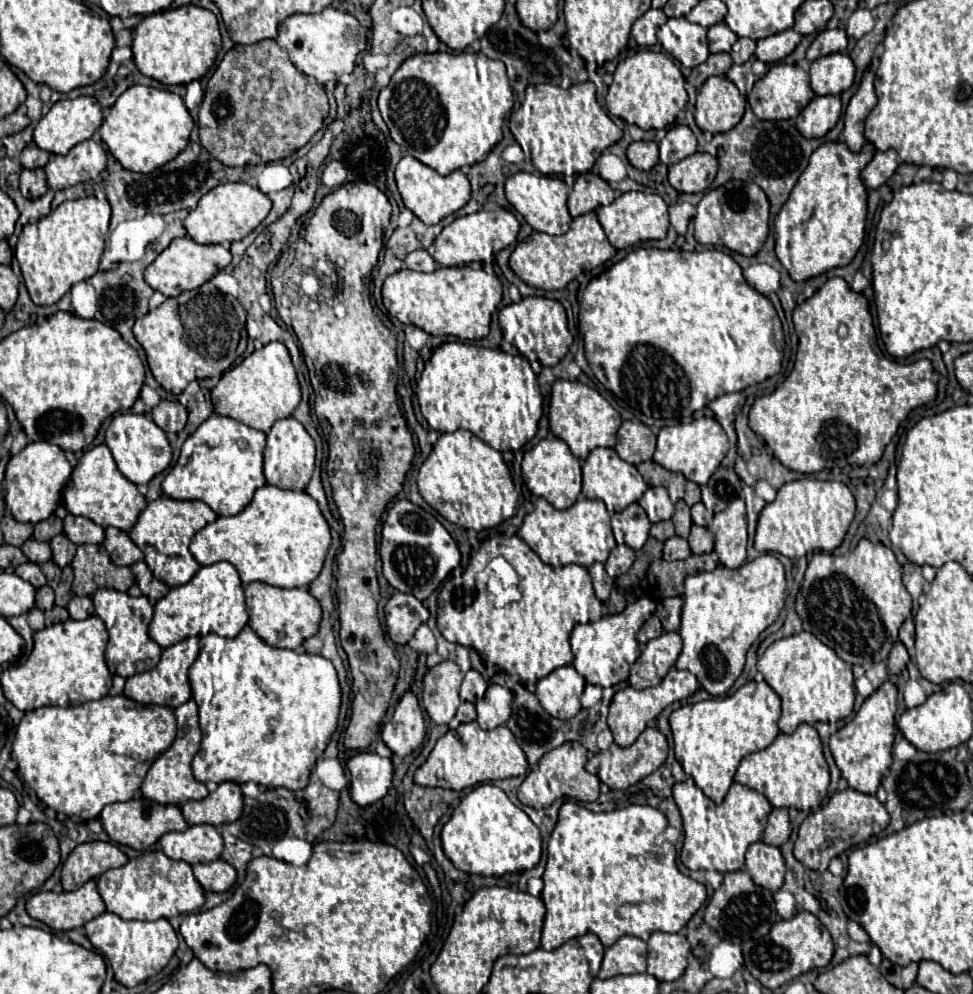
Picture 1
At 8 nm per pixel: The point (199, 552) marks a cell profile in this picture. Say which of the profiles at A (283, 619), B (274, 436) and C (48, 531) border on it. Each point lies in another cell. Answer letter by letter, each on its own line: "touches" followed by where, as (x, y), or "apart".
A: touches (275, 585)
B: touches (284, 489)
C: apart

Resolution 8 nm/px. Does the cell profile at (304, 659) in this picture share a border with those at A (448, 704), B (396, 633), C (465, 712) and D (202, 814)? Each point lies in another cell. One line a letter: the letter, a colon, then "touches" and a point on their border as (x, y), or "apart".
A: apart
B: apart
C: apart
D: touches (229, 781)

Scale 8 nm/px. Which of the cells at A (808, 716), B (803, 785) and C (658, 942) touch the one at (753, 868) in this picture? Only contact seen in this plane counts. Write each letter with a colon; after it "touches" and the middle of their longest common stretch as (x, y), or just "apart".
A: apart
B: apart
C: apart

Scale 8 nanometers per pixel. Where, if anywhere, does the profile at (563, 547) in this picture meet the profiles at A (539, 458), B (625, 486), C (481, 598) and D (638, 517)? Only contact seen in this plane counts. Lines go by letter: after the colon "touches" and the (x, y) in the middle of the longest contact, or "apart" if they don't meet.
A: touches (556, 507)
B: touches (600, 500)
C: touches (543, 561)
D: touches (612, 531)

